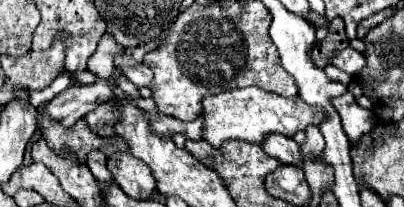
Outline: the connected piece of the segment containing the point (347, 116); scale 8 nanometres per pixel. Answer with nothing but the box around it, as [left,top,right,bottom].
[332,91,376,141]

